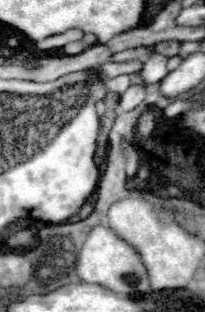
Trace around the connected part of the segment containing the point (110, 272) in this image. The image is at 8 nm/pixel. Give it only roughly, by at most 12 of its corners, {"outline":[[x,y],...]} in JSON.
{"outline":[[94,227],[76,273],[116,293],[148,293],[138,253]]}

